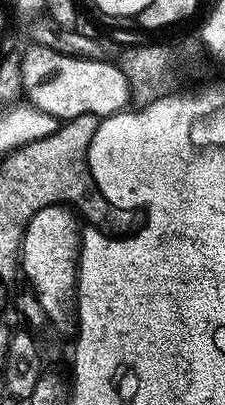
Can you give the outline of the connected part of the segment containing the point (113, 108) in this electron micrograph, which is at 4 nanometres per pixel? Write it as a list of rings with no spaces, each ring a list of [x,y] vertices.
[[[38,43],[30,44],[29,47],[29,50],[21,53],[22,90],[28,104],[34,109],[58,119],[78,117],[84,113],[91,113],[98,119],[104,119],[122,112],[128,106],[125,104],[130,104],[129,84],[121,71],[120,64],[113,62],[112,65],[112,60],[109,59],[90,61],[88,57],[69,56]]]

